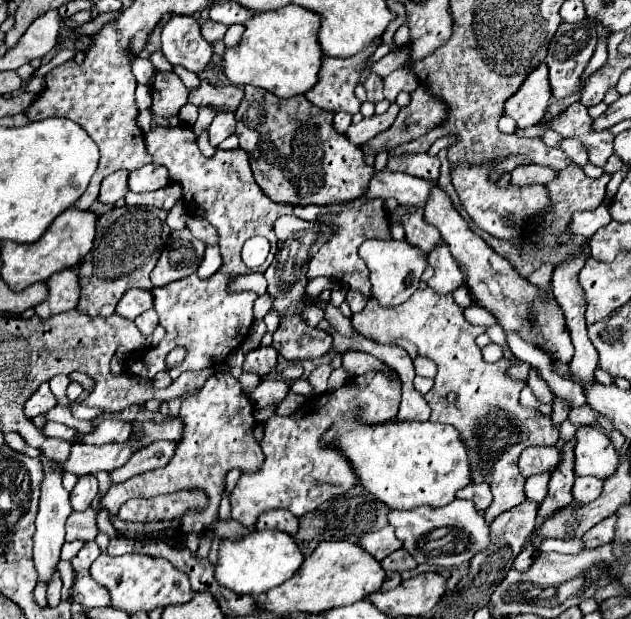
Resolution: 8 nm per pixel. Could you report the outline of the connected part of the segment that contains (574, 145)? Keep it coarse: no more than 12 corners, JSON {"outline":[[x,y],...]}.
{"outline":[[564,138],[560,144],[573,163],[581,167],[589,162],[581,142]]}

